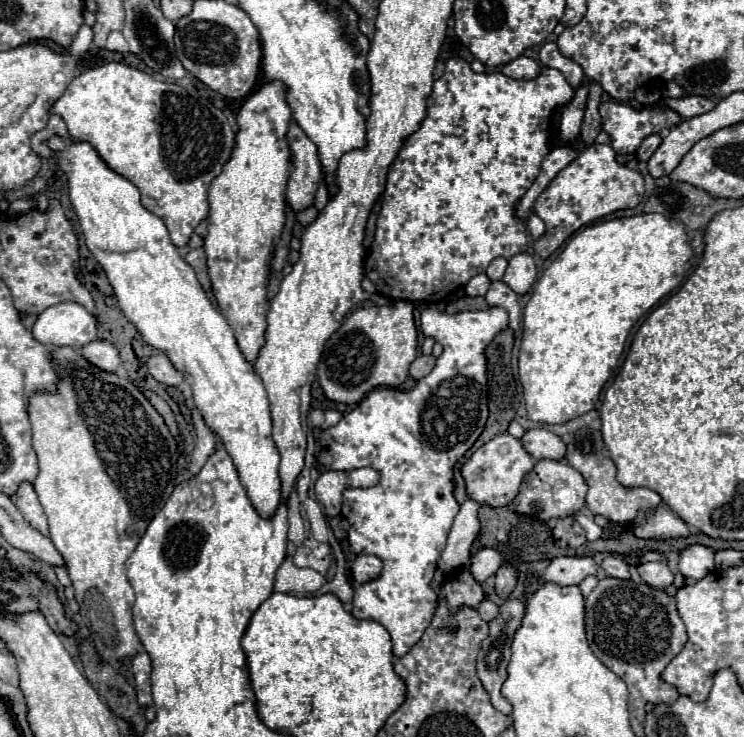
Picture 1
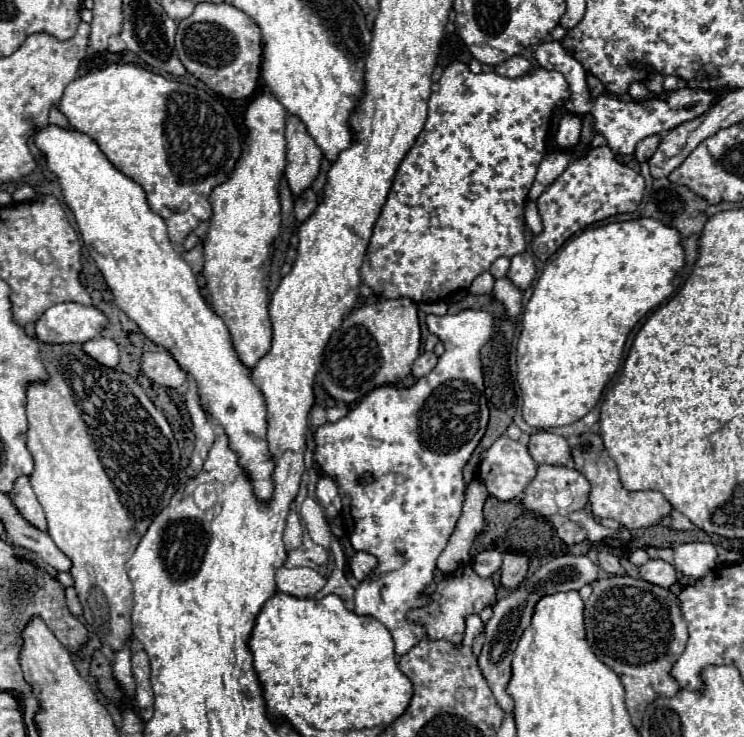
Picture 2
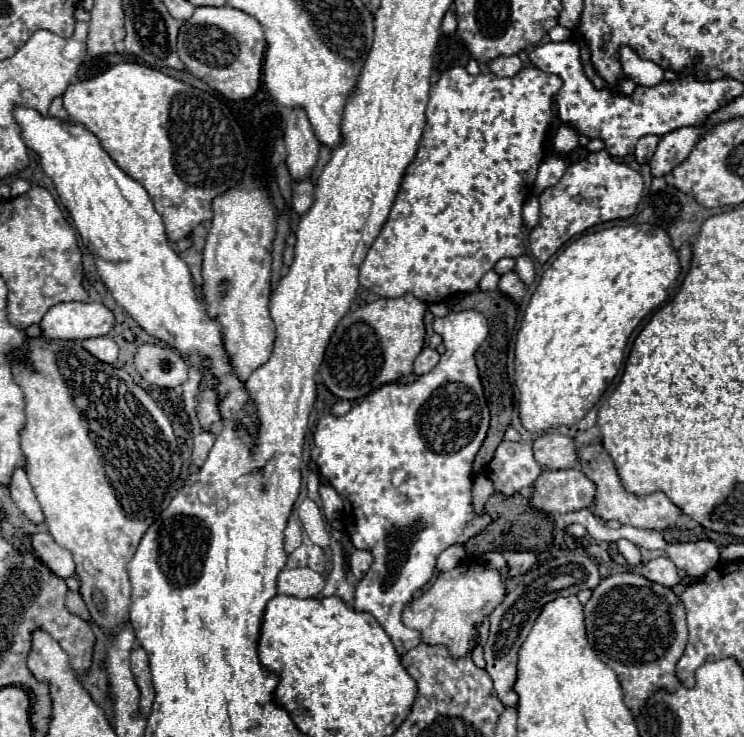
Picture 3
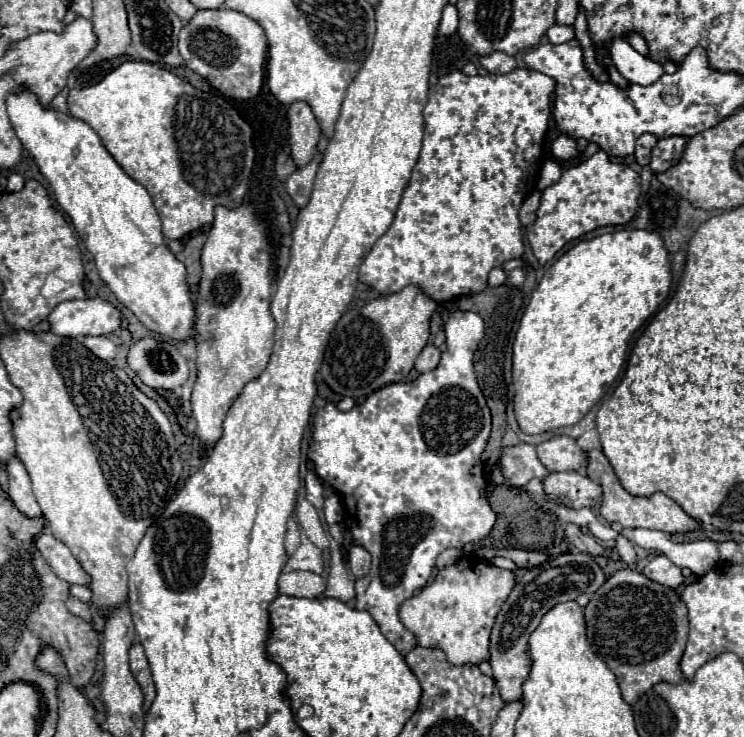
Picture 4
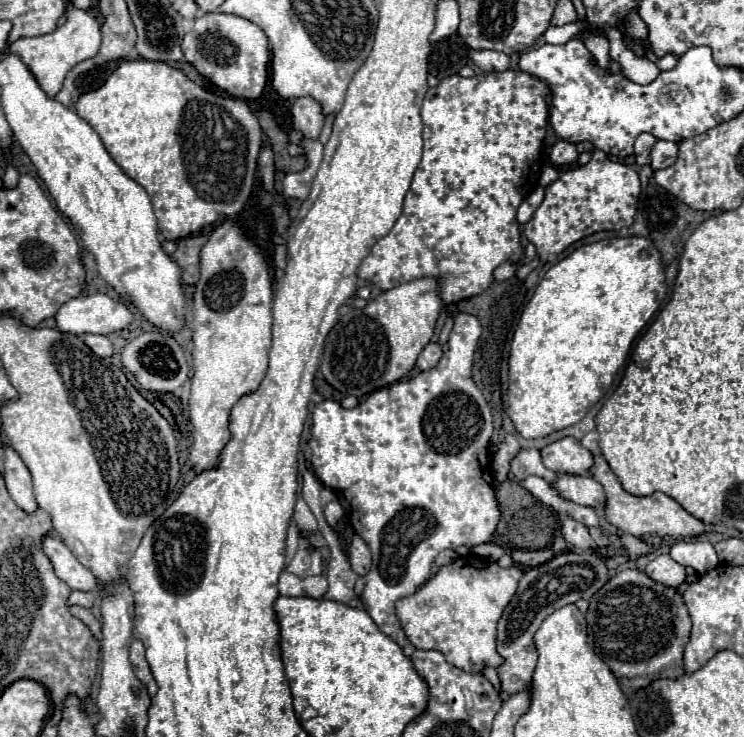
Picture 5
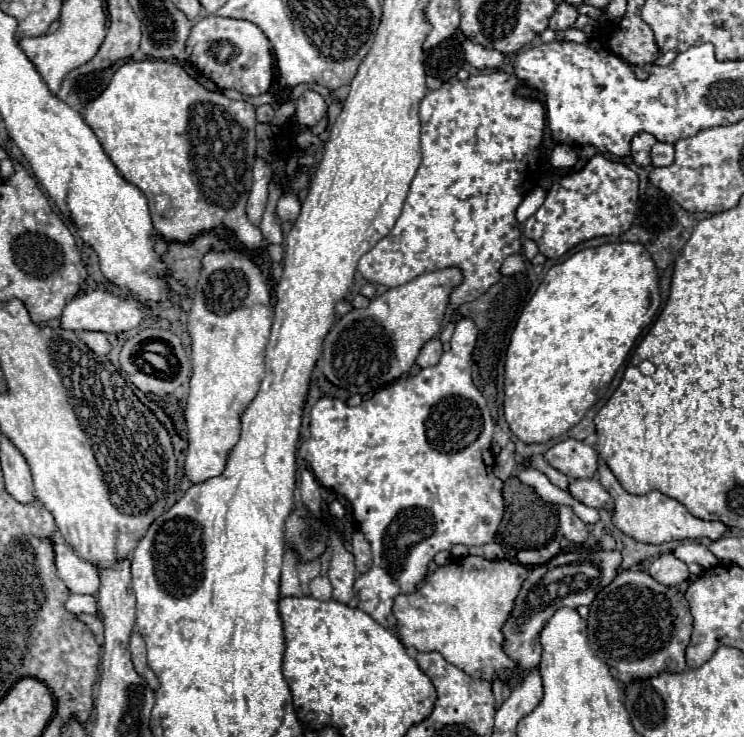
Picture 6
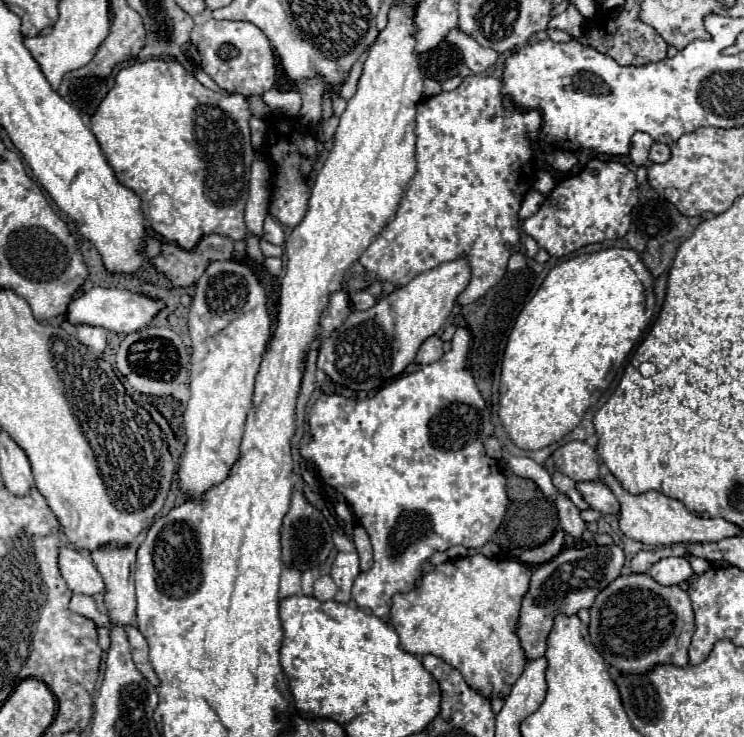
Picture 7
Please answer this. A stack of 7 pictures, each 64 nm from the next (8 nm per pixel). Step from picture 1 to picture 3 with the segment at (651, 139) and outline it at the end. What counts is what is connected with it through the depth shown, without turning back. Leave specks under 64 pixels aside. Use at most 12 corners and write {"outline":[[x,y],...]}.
{"outline":[[642,136],[636,142],[636,162],[648,164],[658,136]]}

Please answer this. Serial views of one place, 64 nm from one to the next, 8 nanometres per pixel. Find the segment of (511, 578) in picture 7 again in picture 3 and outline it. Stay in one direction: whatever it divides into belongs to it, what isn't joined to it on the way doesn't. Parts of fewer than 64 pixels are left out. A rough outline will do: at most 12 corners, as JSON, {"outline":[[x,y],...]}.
{"outline":[[462,562],[412,600],[404,626],[452,658],[506,598],[500,570]]}

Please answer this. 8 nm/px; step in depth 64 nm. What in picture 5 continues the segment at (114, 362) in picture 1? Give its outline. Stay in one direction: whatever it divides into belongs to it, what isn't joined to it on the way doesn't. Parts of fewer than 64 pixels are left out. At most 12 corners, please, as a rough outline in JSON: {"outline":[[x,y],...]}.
{"outline":[[82,334],[82,342],[96,356],[112,356],[108,336]]}

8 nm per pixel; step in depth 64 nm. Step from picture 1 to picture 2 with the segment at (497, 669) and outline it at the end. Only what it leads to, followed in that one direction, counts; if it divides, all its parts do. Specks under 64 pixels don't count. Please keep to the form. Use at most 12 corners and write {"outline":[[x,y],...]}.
{"outline":[[558,556],[494,604],[480,670],[504,712],[512,658],[542,596],[598,580],[588,556]]}

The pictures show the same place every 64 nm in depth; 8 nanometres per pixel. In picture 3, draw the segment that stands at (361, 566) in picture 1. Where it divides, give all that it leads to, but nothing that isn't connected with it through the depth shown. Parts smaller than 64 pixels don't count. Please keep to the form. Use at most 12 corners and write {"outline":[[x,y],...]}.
{"outline":[[354,550],[350,568],[358,580],[372,564],[370,552]]}

